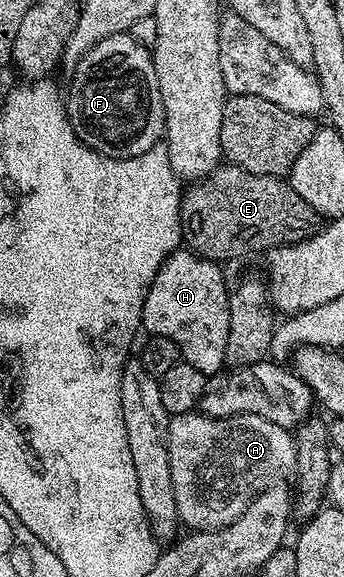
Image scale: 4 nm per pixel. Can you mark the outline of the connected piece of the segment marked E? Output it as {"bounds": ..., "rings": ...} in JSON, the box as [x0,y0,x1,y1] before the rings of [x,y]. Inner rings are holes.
{"bounds":[182,163,320,261],"rings":[[[223,163],[189,186],[182,195],[182,239],[185,248],[210,261],[238,261],[249,253],[265,254],[287,243],[307,240],[319,228],[320,218],[291,187],[289,180],[272,175],[252,175],[238,165]]]}

